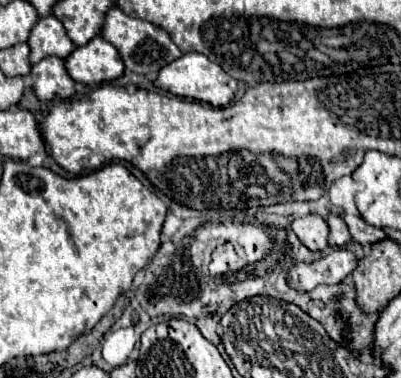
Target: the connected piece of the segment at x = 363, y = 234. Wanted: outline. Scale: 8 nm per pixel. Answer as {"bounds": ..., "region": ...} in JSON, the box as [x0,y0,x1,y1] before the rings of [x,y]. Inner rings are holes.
{"bounds":[339,213,385,245],"region":[[[341,213],[339,215],[341,219],[345,219],[353,239],[361,245],[371,245],[371,243],[377,243],[381,239],[385,239],[385,231],[379,229],[379,227],[373,227],[373,225],[367,225],[359,215],[347,215],[347,213]]]}

